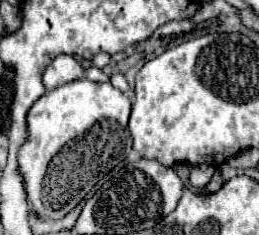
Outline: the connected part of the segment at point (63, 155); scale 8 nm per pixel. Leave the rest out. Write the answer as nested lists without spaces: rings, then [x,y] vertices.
[[[78,79],[66,85],[60,85],[54,91],[42,95],[28,111],[28,141],[20,147],[18,161],[20,173],[28,189],[28,201],[32,211],[40,217],[60,219],[72,211],[86,193],[122,159],[132,151],[132,137],[128,131],[130,117],[130,99],[112,87],[110,83],[94,83],[90,79]]]

